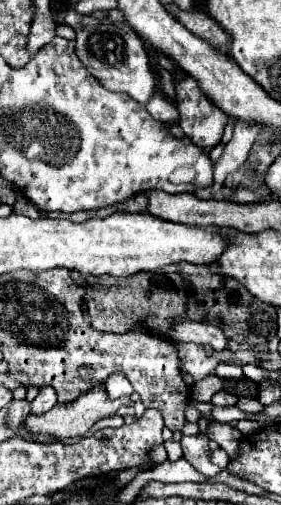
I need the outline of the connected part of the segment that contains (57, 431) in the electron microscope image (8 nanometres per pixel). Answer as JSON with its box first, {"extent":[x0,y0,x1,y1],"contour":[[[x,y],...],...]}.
{"extent":[26,383,126,439],"contour":[[[98,383],[94,385],[86,395],[80,395],[78,399],[70,401],[70,403],[56,403],[50,411],[46,413],[38,413],[38,415],[30,415],[30,421],[26,421],[26,429],[30,429],[32,433],[40,433],[46,437],[54,437],[54,439],[70,439],[70,437],[82,437],[96,421],[104,419],[104,417],[112,417],[116,415],[118,407],[126,405],[120,399],[110,399],[106,393],[106,385]]]}

